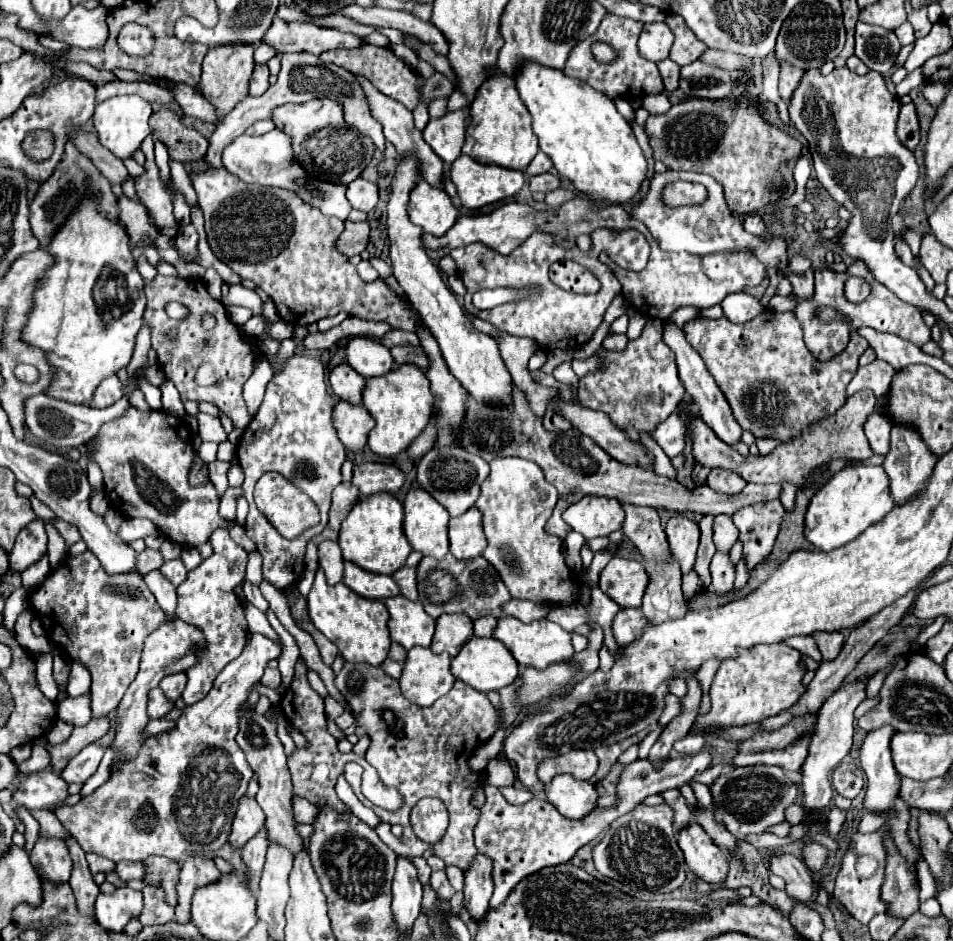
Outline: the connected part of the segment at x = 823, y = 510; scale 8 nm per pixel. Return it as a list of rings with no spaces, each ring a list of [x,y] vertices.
[[[847,462],[825,486],[811,498],[805,514],[805,538],[823,552],[845,546],[855,540],[867,526],[879,522],[895,502],[891,500],[889,480],[883,466],[867,466]]]

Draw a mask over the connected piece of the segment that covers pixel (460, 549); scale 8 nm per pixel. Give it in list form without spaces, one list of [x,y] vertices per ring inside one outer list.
[[[477,508],[467,510],[463,516],[451,518],[449,550],[455,558],[475,558],[475,556],[481,556],[483,548],[487,548],[481,518],[483,514]]]

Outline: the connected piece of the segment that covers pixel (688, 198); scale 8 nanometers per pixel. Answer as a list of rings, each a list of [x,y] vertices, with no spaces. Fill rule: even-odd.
[[[675,182],[667,186],[667,200],[669,206],[685,206],[685,204],[699,204],[707,198],[707,190],[701,184],[691,182]]]

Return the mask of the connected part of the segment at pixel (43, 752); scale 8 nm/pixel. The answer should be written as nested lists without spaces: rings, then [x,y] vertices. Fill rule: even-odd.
[[[41,740],[39,744],[35,744],[35,750],[33,750],[33,756],[23,762],[19,768],[21,770],[27,770],[27,772],[37,772],[37,770],[45,770],[49,768],[51,764],[51,758],[49,758],[49,746],[45,740]]]

